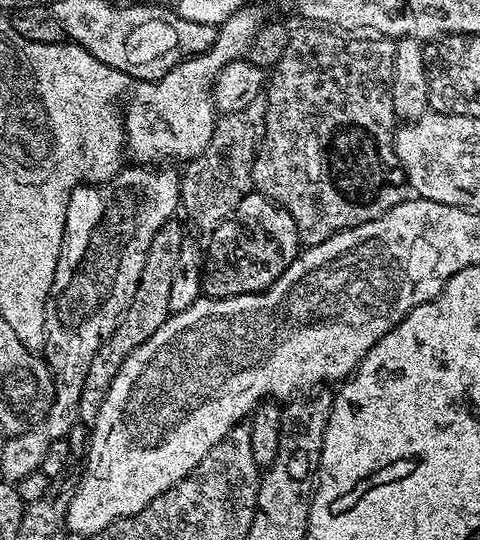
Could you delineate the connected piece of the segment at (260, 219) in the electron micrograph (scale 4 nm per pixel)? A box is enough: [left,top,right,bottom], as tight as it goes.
[201,192,302,298]

